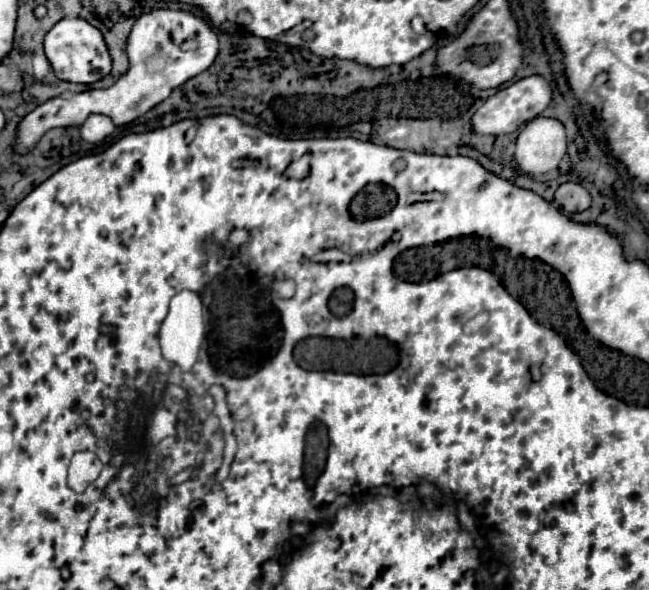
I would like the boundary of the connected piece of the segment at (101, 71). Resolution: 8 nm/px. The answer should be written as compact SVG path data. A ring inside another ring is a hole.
M62 18L46 34L44 52L46 52L46 58L48 58L54 74L60 80L92 84L104 76L108 76L112 70L112 58L108 54L102 32L96 26L92 26L90 22L86 22L84 18Z

